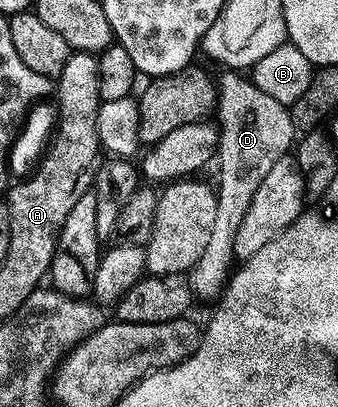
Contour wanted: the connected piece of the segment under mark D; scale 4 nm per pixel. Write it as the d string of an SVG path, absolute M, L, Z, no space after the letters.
M225 72L217 83L217 114L221 143L217 146L216 161L221 162L217 170L215 193L217 207L215 208L215 225L207 248L203 248L203 256L195 263L188 275L194 295L210 304L216 303L225 293L225 285L230 282L235 269L235 255L233 245L239 224L243 224L243 216L251 208L251 200L263 184L263 176L271 172L271 164L275 160L286 157L294 149L295 131L293 121L289 115L289 107L279 104L267 92L259 92L259 88L241 72Z

